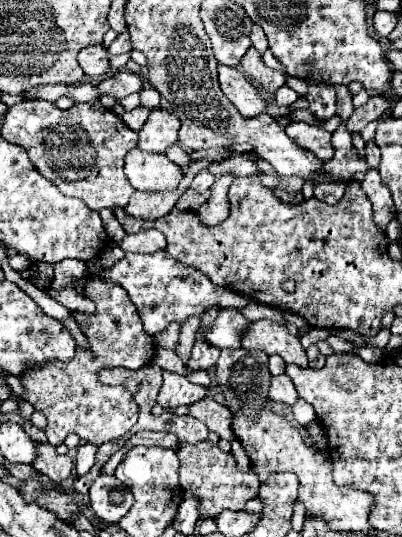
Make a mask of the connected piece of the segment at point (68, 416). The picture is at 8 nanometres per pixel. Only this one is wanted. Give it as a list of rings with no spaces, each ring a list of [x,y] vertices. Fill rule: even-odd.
[[[92,278],[84,288],[84,296],[94,300],[96,312],[74,312],[74,316],[82,332],[88,336],[92,352],[78,348],[70,362],[50,362],[40,368],[28,368],[22,378],[26,388],[22,398],[46,416],[46,436],[52,446],[62,444],[64,436],[70,432],[76,432],[84,442],[90,444],[104,444],[126,434],[138,420],[138,406],[124,386],[100,384],[98,374],[104,368],[116,366],[137,370],[154,356],[154,340],[142,330],[136,306],[128,300],[124,288],[114,282]]]

